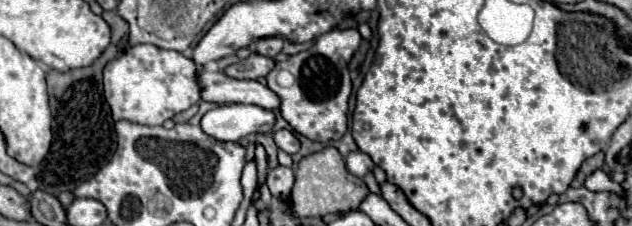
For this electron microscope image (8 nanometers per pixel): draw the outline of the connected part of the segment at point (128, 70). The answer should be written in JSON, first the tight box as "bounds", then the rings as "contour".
{"bounds":[103,45,201,125],"contour":[[[137,45],[123,51],[119,59],[107,63],[103,71],[105,99],[113,119],[127,119],[141,125],[163,125],[177,113],[201,101],[201,85],[197,81],[199,67],[193,59],[179,51],[169,51],[153,45]]]}

